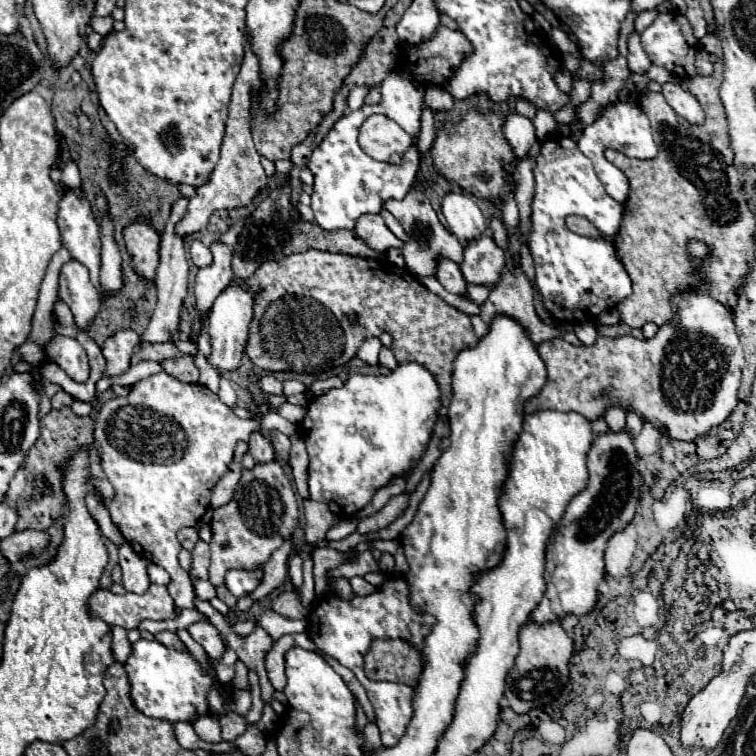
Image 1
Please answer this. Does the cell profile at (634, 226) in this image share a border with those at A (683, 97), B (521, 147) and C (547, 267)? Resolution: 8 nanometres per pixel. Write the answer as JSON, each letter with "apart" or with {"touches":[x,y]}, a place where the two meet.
{"A":{"touches":[680,115]},"B":"apart","C":{"touches":[619,260]}}

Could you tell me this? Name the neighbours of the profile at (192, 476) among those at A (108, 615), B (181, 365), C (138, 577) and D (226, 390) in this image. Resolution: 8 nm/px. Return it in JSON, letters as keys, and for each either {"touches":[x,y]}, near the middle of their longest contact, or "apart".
{"A":{"touches":[170,595]},"B":{"touches":[178,379]},"C":{"touches":[138,553]},"D":{"touches":[223,400]}}

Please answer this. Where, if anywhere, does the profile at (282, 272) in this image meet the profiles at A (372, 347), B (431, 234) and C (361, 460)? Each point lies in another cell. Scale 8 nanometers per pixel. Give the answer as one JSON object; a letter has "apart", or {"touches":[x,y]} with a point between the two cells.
{"A":{"touches":[363,342]},"B":{"touches":[411,272]},"C":{"touches":[430,374]}}

